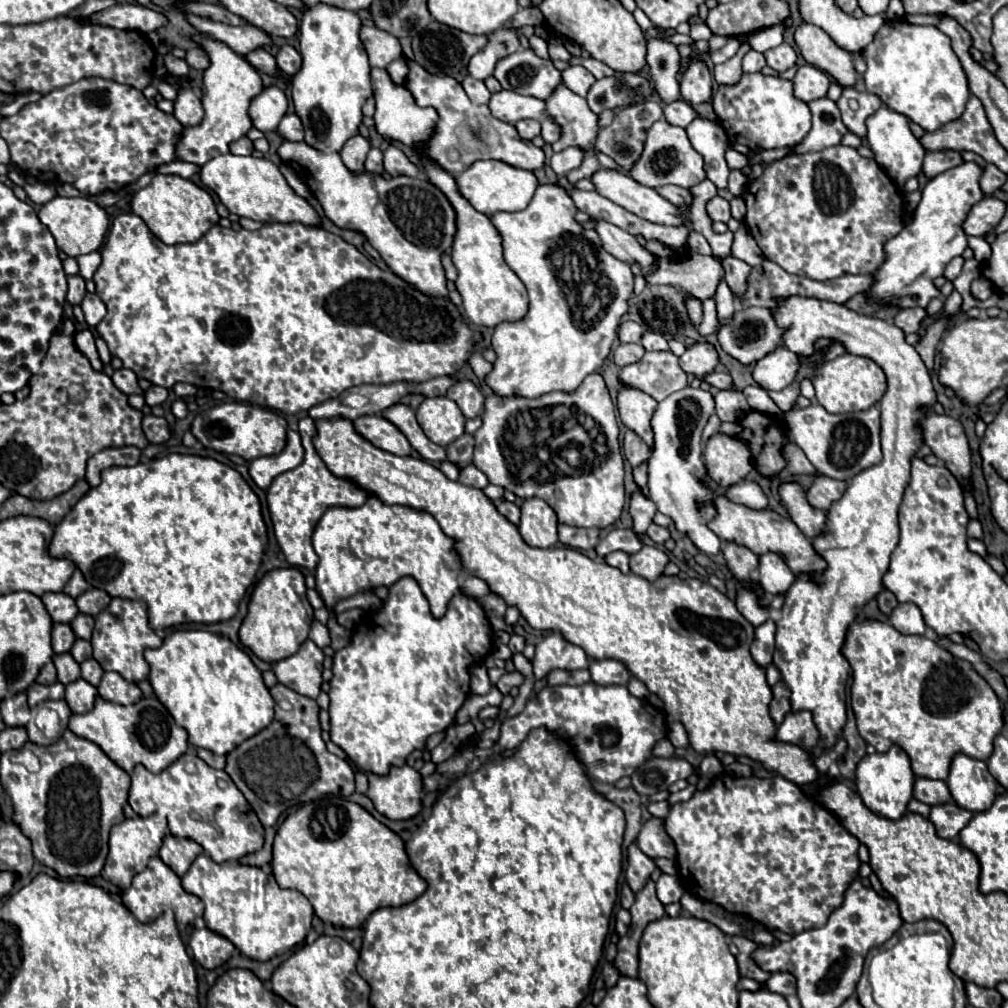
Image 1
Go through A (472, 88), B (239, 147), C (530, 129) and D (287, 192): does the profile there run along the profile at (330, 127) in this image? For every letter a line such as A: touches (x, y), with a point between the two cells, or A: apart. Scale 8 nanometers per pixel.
A: apart
B: apart
C: apart
D: apart

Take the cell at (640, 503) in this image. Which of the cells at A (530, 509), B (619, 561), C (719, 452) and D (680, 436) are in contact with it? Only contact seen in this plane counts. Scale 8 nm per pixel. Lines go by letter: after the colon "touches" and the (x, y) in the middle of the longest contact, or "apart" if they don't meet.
A: apart
B: apart
C: apart
D: touches (654, 502)

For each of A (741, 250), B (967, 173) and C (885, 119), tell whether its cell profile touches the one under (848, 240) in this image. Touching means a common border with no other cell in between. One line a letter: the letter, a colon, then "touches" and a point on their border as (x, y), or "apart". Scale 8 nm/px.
A: touches (754, 241)
B: touches (884, 246)
C: touches (886, 174)

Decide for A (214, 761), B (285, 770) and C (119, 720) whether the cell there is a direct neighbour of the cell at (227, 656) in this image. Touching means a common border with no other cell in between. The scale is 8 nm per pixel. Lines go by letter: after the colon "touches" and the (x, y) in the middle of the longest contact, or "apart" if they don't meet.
A: touches (211, 752)
B: touches (255, 733)
C: touches (173, 719)

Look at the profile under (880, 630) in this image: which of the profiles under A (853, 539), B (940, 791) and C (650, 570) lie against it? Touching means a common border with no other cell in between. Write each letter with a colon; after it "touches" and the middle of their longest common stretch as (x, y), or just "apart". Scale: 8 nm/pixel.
A: touches (844, 642)
B: touches (931, 778)
C: apart

